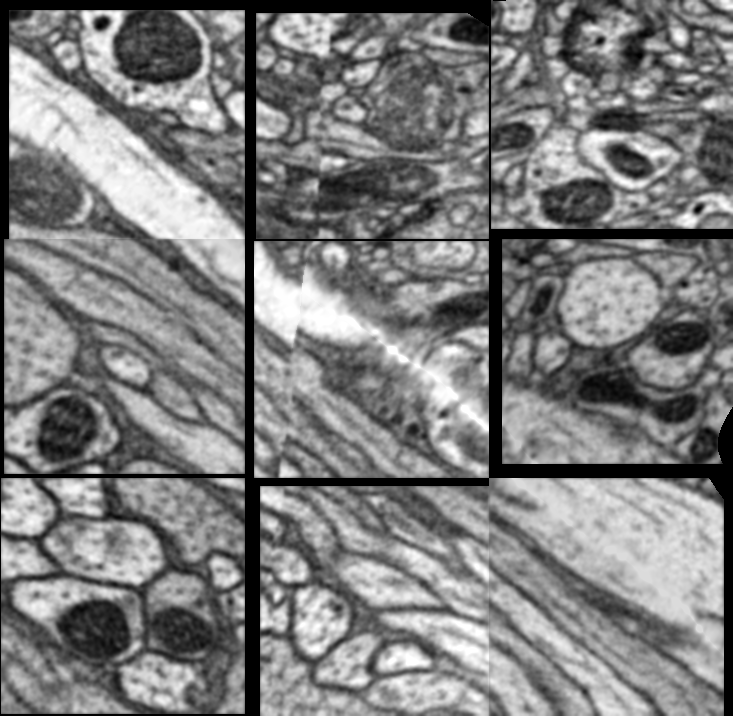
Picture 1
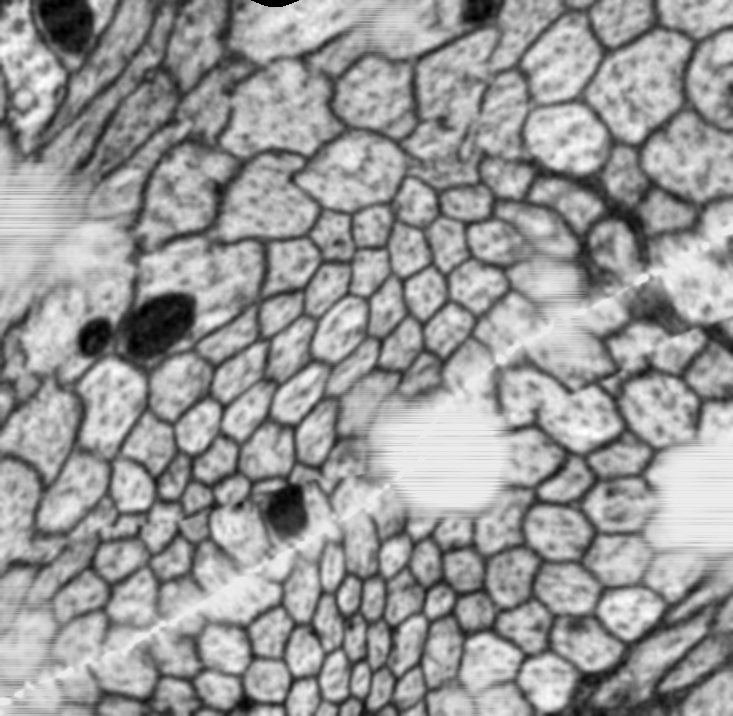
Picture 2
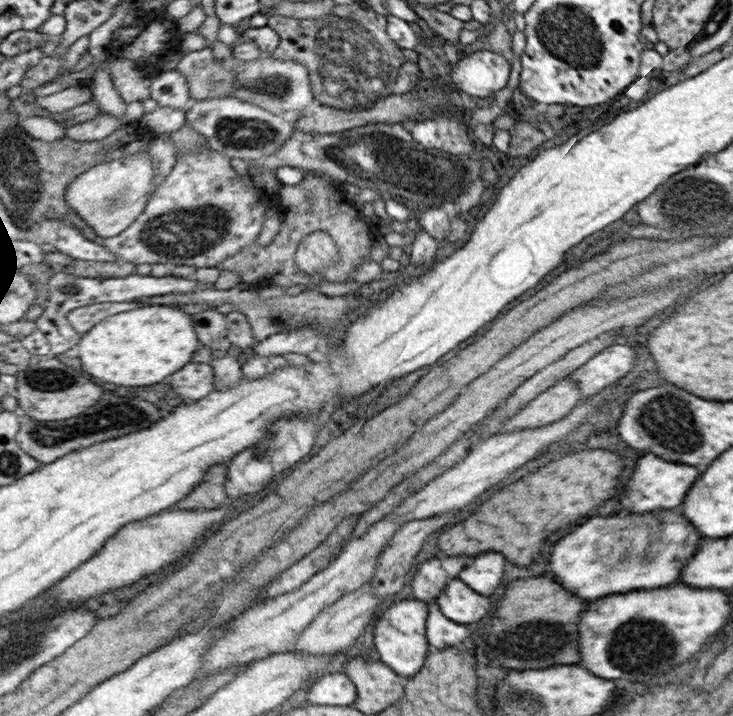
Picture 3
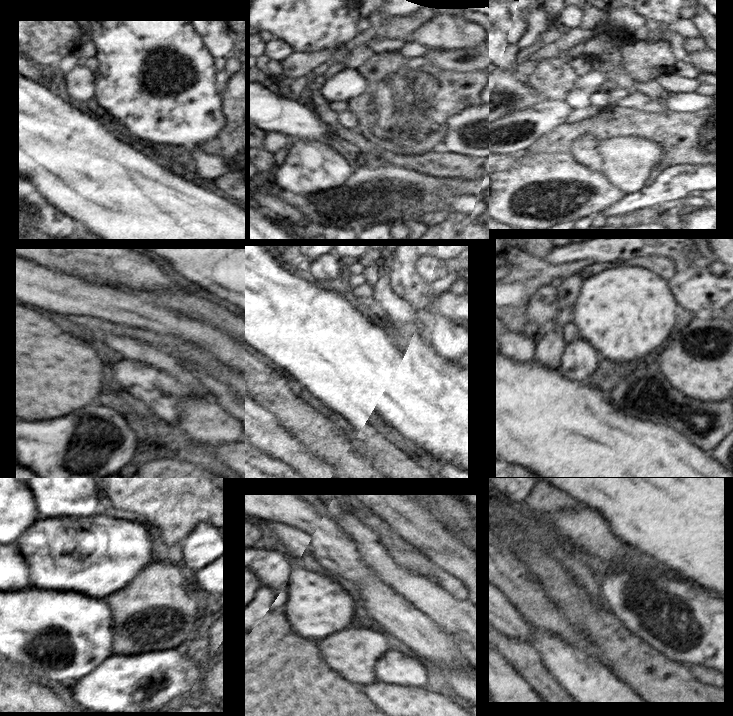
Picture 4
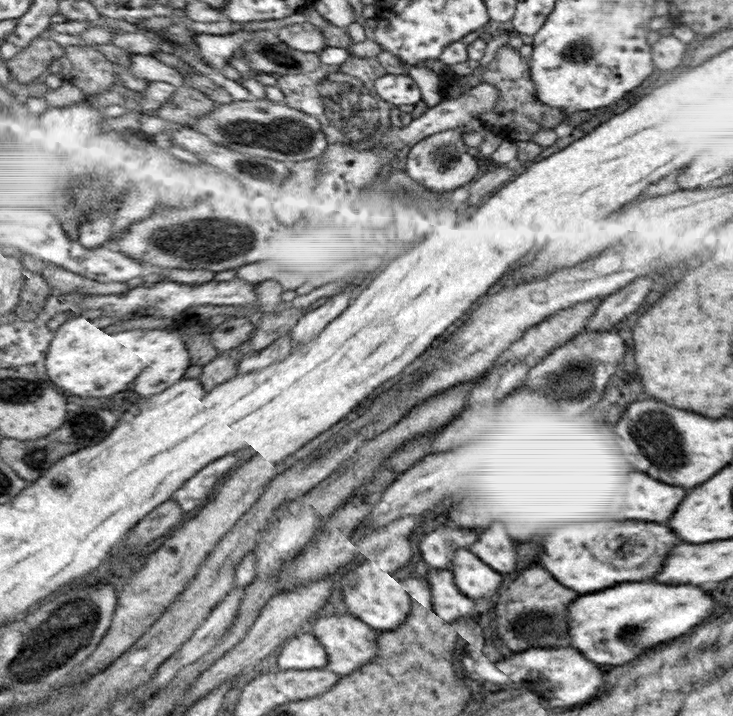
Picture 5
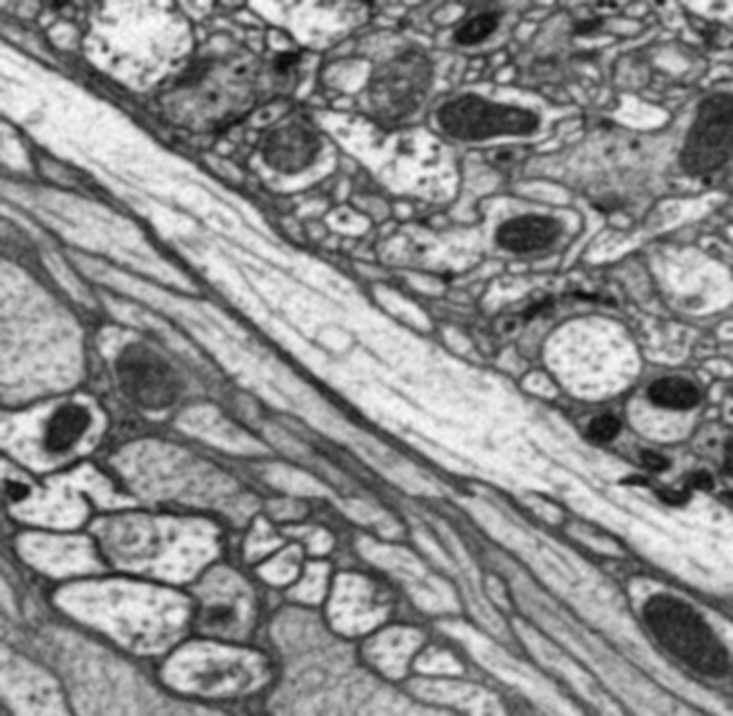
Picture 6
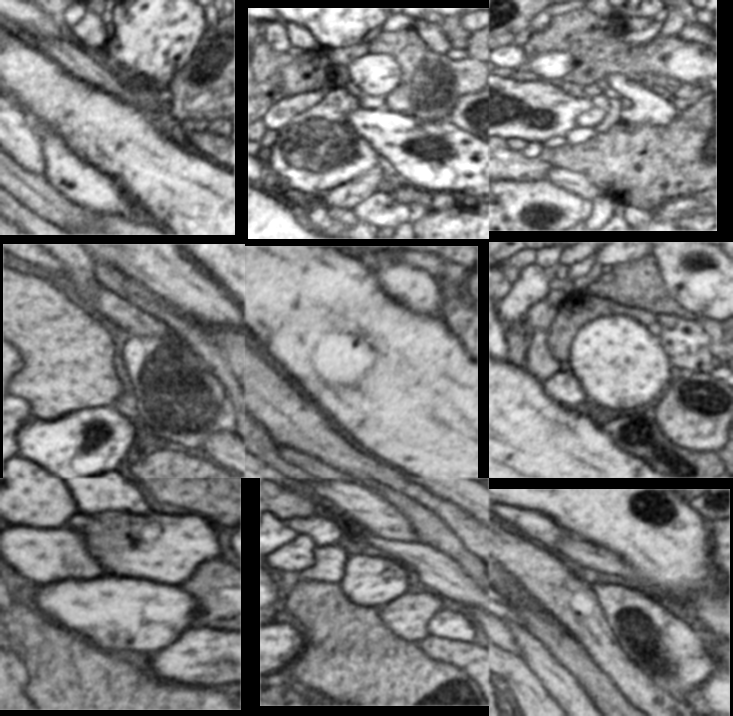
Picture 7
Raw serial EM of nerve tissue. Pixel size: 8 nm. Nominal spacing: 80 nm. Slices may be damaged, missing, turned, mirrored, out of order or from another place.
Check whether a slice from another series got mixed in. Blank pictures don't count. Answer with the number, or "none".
2

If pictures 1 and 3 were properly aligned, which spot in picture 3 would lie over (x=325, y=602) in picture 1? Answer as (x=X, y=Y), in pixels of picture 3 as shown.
(x=404, y=623)

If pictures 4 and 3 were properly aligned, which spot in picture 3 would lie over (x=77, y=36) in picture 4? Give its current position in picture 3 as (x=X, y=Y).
(x=651, y=17)

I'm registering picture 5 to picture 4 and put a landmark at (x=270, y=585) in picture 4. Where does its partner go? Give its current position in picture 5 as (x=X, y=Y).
(x=445, y=575)

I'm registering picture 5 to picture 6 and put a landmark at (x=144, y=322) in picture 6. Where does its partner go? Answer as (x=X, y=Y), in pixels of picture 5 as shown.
(x=563, y=320)

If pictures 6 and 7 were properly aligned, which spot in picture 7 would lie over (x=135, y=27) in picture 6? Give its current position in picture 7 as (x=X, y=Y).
(x=155, y=21)

